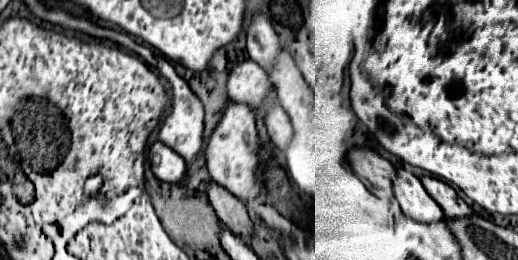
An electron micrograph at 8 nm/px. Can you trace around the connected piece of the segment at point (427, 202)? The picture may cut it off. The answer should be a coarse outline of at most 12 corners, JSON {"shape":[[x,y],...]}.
{"shape":[[397,170],[403,214],[431,224],[445,218],[411,172]]}

